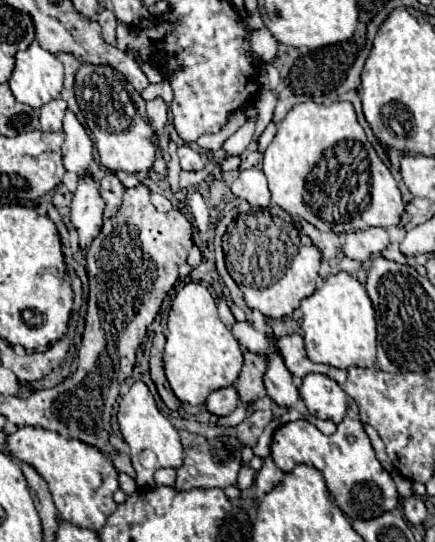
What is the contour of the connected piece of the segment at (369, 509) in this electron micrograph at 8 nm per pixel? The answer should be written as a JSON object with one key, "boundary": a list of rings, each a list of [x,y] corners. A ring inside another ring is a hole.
{"boundary":[[[345,417],[337,425],[337,431],[333,435],[323,435],[315,425],[303,419],[281,425],[275,431],[271,441],[271,457],[273,457],[273,463],[285,473],[289,473],[295,465],[301,465],[301,463],[319,469],[327,481],[327,487],[335,503],[353,521],[357,519],[369,521],[379,517],[381,513],[387,513],[399,507],[399,493],[393,483],[393,477],[377,461],[363,423],[351,417]],[[349,435],[355,439],[353,443],[347,441]]]}

